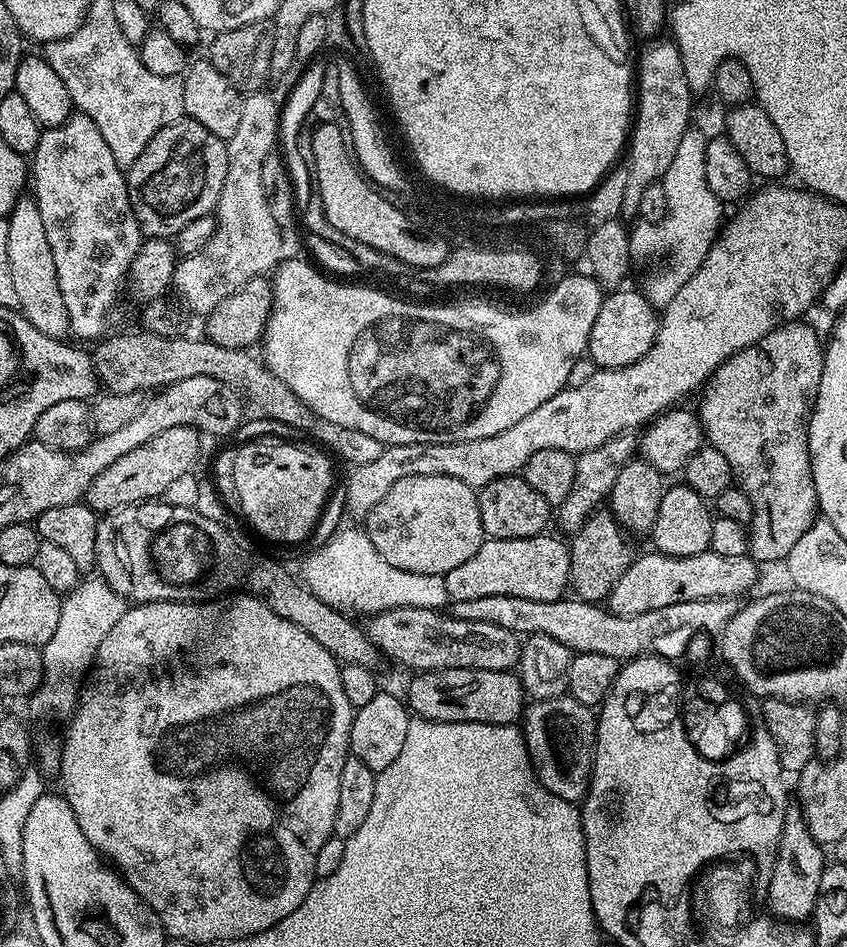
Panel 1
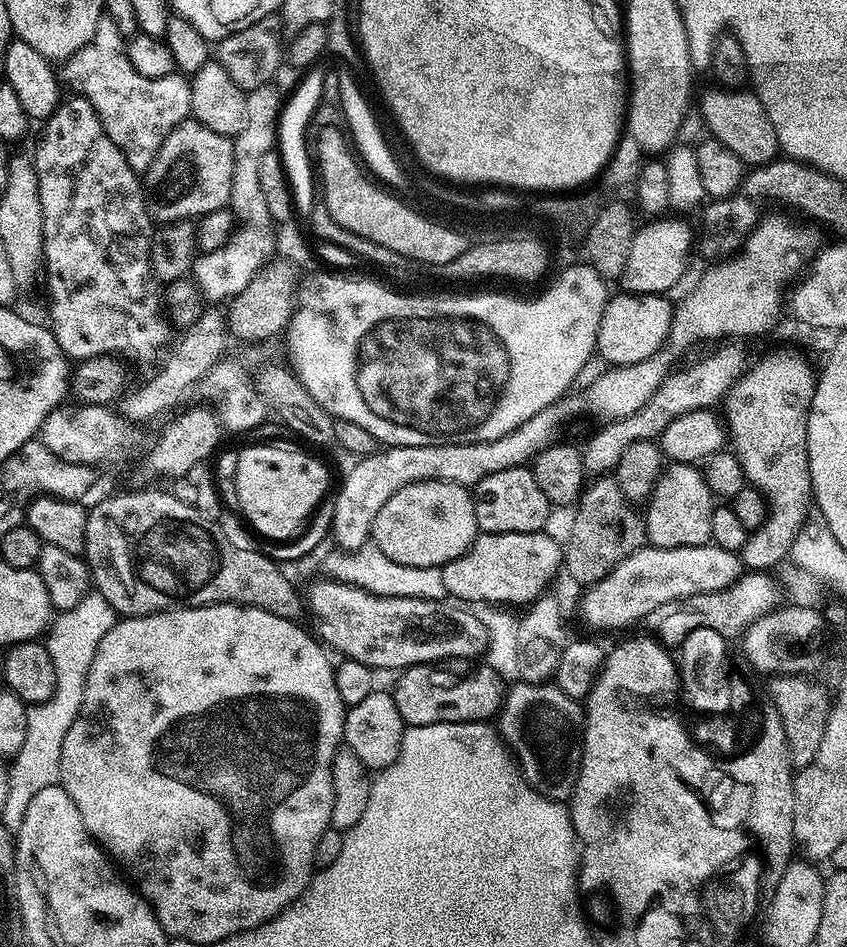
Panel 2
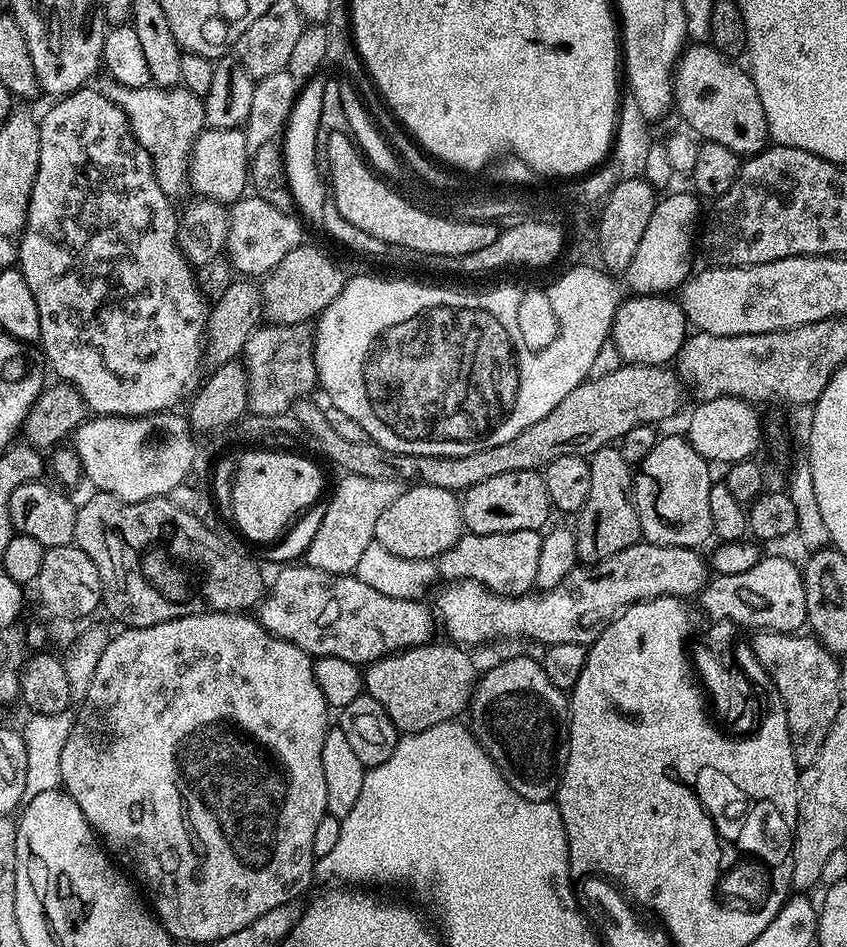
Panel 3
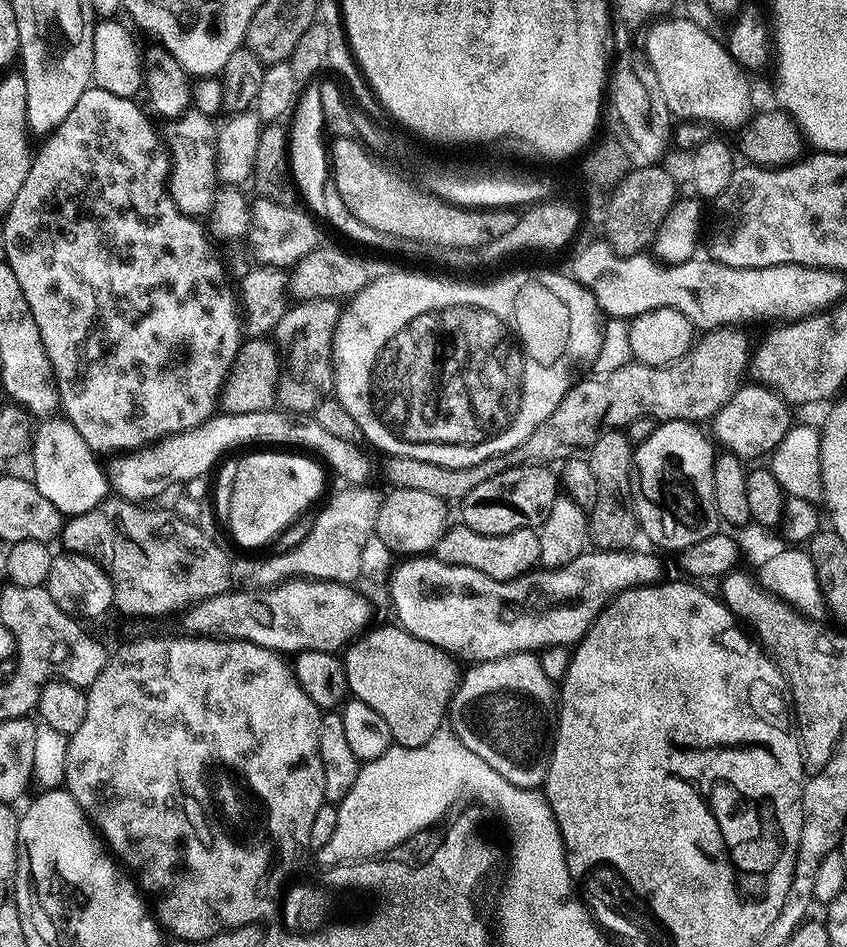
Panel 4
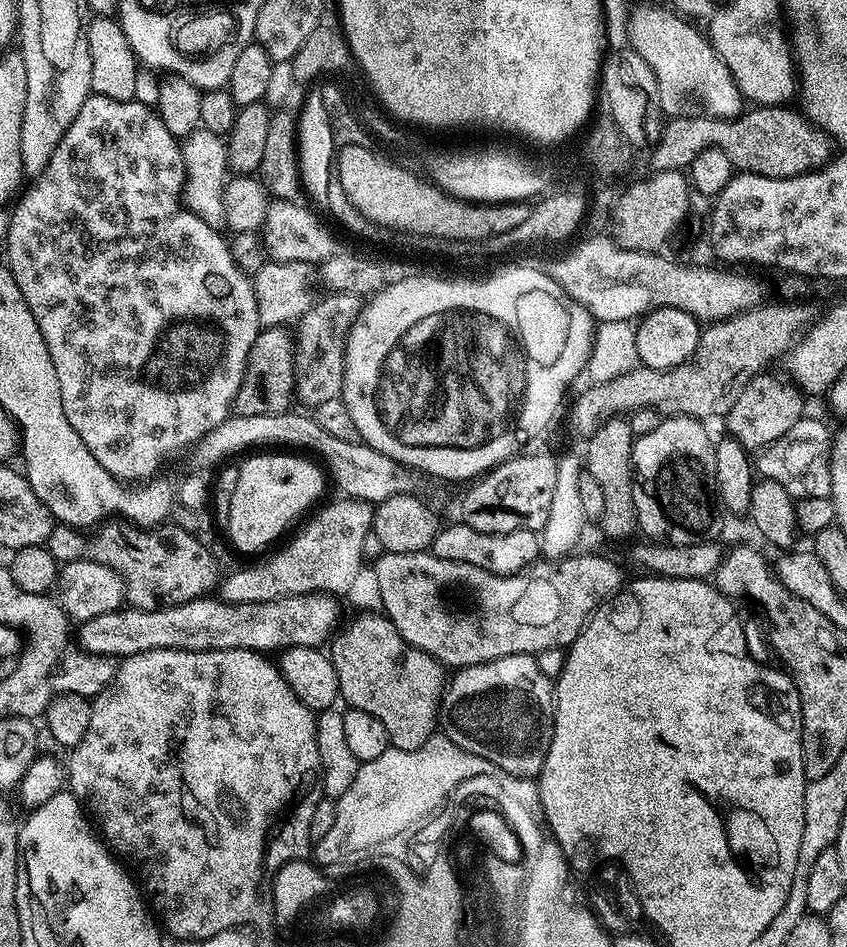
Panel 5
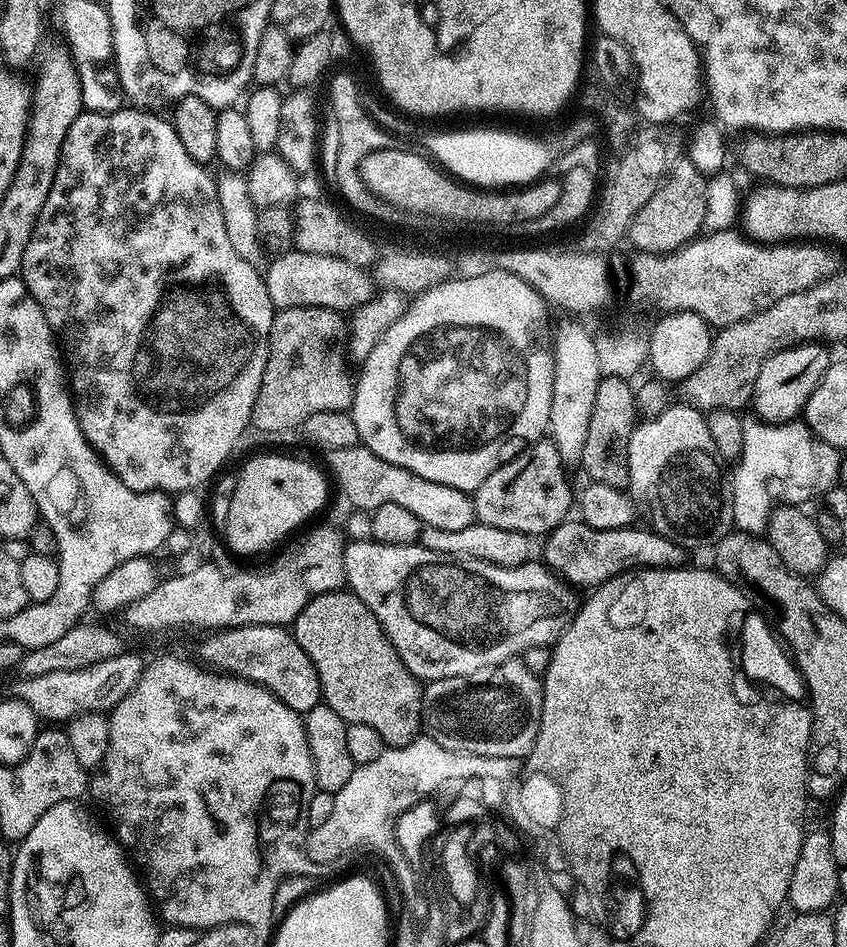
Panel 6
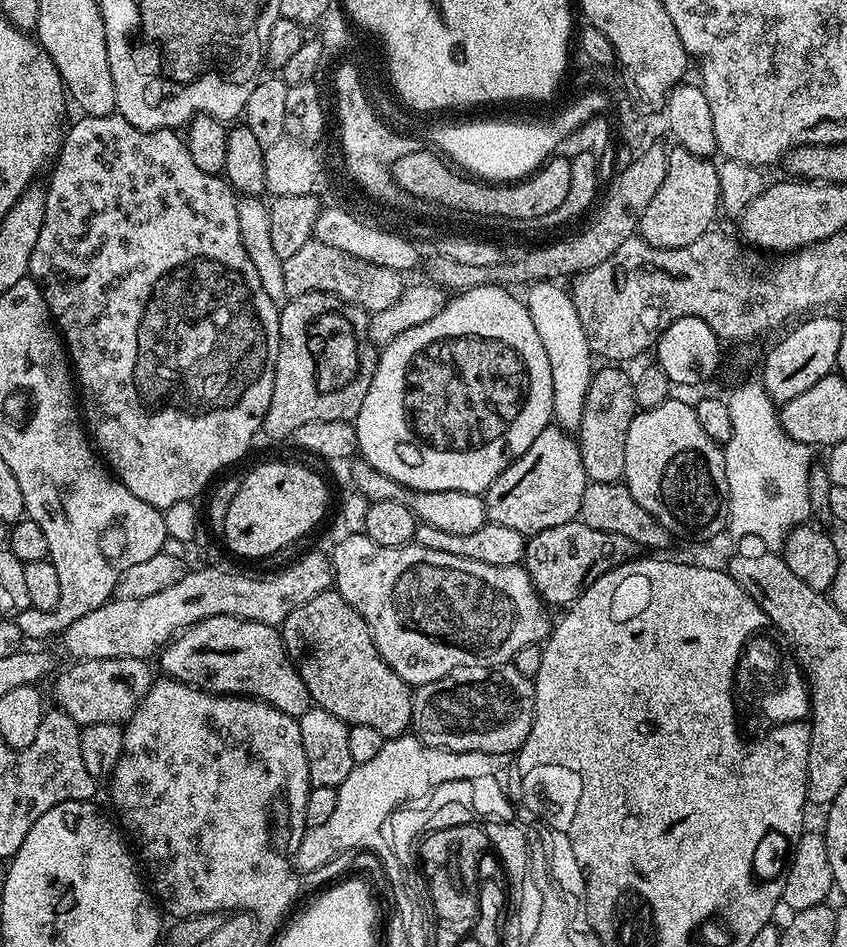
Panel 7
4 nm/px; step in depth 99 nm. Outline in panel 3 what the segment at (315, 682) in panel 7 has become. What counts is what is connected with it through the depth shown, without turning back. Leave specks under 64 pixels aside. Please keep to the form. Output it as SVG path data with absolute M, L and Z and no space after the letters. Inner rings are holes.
M433 642L405 652L384 656L363 669L364 691L390 714L397 733L430 730L435 724L455 721L460 711L469 707L478 683L476 664L463 647L451 642Z

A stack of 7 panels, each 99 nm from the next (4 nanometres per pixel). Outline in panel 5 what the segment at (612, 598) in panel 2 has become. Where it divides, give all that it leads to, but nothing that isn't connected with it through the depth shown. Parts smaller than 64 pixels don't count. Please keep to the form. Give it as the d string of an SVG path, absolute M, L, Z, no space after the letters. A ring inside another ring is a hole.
M428 550L384 552L375 561L376 588L380 591L383 615L392 621L407 644L432 656L441 665L459 670L519 652L535 654L551 648L567 649L574 643L592 613L622 587L620 570L612 561L602 556L580 555L569 554L555 562L537 562L514 576L499 576L466 562L438 558Z

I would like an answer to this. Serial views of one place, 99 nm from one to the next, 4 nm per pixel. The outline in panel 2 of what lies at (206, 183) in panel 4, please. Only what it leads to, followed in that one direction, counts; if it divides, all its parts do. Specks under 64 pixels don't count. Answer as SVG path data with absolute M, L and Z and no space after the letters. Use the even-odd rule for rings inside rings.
M102 18L98 22L98 30L91 42L76 52L63 65L63 68L63 83L67 87L69 84L75 95L83 96L86 102L90 102L90 106L94 106L110 142L114 142L114 146L118 146L118 150L122 150L122 154L126 154L126 162L130 162L130 166L137 174L148 171L148 166L154 162L164 139L168 137L172 128L178 126L183 120L189 119L192 110L191 83L180 74L162 78L146 78L142 74L138 74L138 70L134 70L134 66L128 58L125 37L120 35L112 20Z

